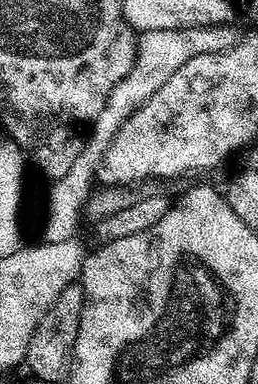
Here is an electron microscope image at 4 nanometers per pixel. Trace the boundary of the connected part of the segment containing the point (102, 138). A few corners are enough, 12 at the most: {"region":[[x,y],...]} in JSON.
{"region":[[233,26],[139,34],[132,70],[90,125],[97,165],[128,118],[188,60],[226,52]]}

